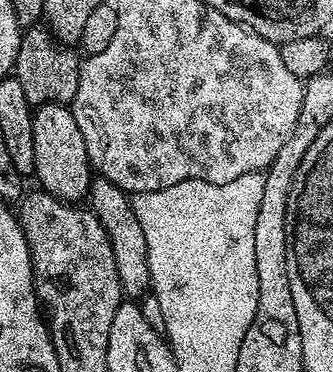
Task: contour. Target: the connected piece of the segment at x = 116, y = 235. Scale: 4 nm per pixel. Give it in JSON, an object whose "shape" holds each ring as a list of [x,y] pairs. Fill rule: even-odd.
{"shape":[[[94,175],[89,182],[87,204],[99,218],[111,242],[111,254],[115,254],[115,271],[119,274],[119,286],[122,293],[129,298],[140,298],[146,295],[153,283],[147,254],[147,238],[143,238],[143,226],[139,226],[139,218],[135,218],[130,193],[115,186],[115,182]]]}

